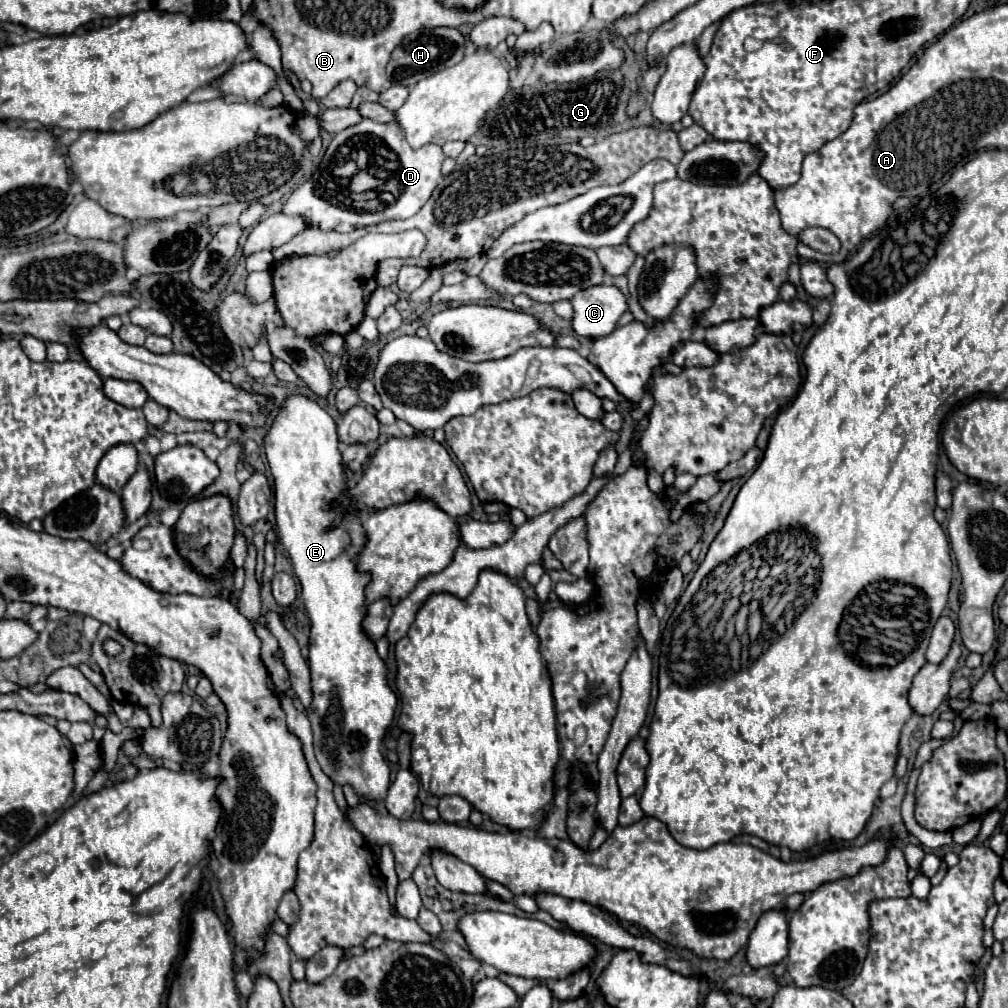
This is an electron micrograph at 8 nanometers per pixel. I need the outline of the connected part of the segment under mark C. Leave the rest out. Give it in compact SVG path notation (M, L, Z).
M592 286L572 298L572 328L584 338L602 338L616 330L620 316L628 310L624 294L612 286Z

